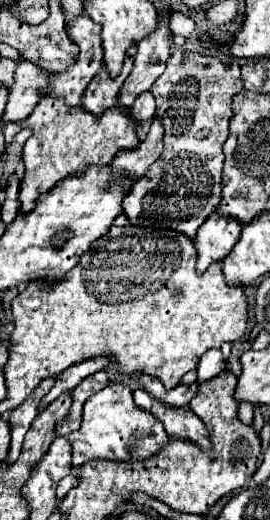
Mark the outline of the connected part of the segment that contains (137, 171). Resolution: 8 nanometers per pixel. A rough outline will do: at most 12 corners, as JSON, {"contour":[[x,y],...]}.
{"contour":[[162,118],[134,150],[120,150],[112,164],[134,182],[162,154]]}

